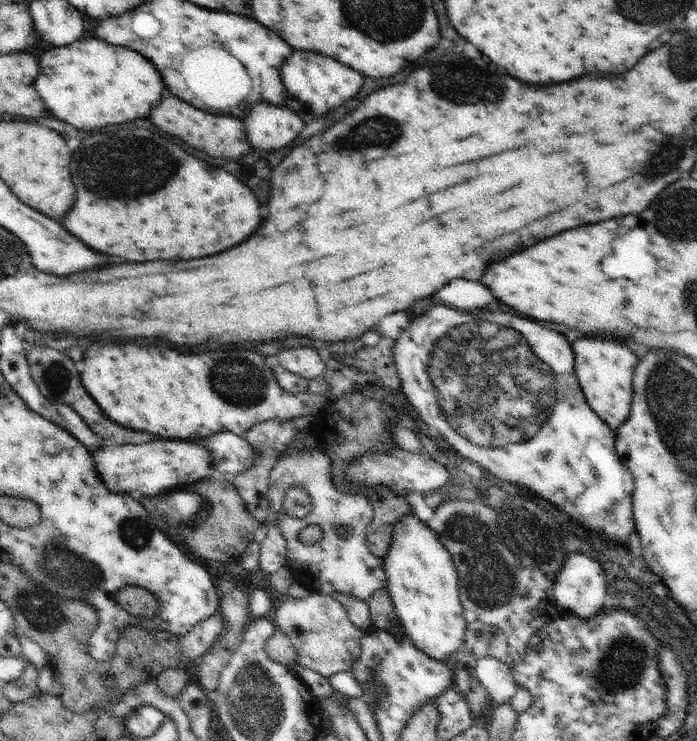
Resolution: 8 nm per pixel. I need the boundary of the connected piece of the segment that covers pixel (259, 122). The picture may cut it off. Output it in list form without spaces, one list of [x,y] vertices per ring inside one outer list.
[[[256,103],[242,118],[252,148],[279,151],[292,144],[302,132],[302,119],[286,106]]]

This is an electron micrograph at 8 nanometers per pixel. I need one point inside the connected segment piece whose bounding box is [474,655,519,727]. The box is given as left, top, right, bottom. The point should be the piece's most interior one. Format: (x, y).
(497, 677)

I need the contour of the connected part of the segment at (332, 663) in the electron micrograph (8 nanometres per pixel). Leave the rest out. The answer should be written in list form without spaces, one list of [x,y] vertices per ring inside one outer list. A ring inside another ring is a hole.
[[[313,591],[302,599],[288,596],[282,606],[276,609],[275,626],[296,647],[298,664],[319,672],[327,679],[333,674],[351,670],[361,653],[360,639],[365,634],[353,625],[339,600]]]

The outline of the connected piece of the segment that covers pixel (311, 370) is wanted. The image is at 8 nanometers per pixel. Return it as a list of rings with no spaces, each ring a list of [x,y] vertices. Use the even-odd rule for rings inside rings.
[[[312,348],[302,350],[284,350],[278,354],[278,362],[286,368],[305,379],[315,379],[324,374],[326,366],[320,356]]]

